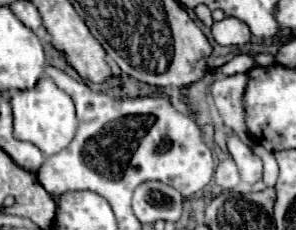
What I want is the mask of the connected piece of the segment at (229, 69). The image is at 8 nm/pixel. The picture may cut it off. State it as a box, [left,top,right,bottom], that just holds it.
[217,54,255,76]

